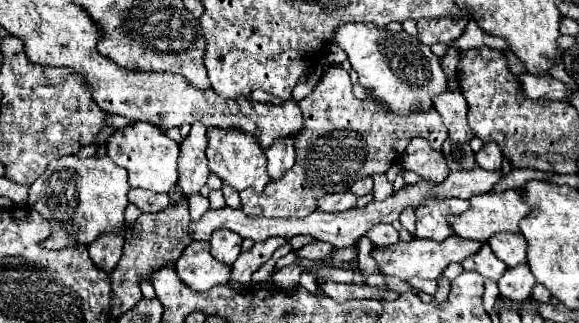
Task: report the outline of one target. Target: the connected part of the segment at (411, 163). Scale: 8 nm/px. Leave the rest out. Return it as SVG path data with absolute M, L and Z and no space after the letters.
M414 139L408 145L406 153L402 155L402 167L432 183L442 183L442 179L446 179L450 173L444 155L440 151L434 151L430 143L426 143L426 139Z

